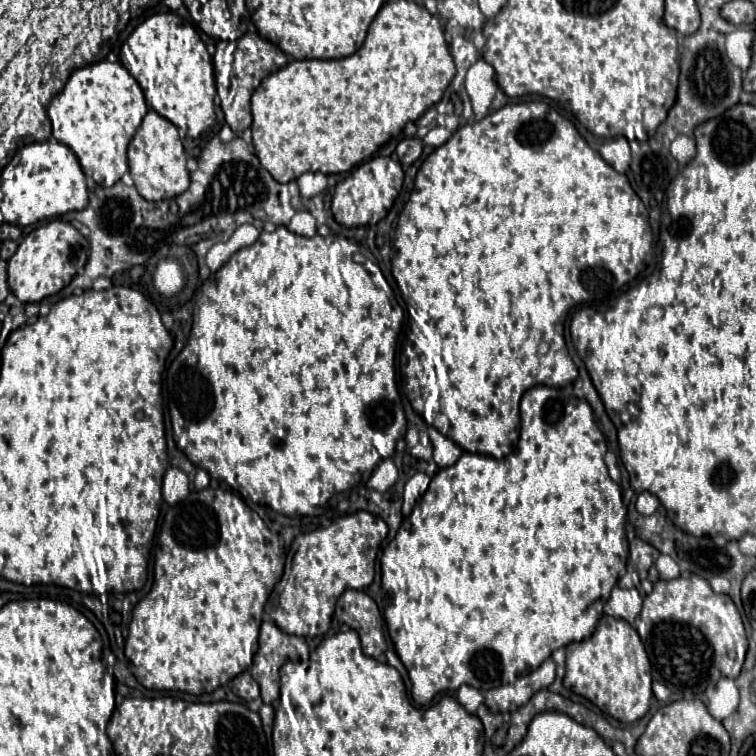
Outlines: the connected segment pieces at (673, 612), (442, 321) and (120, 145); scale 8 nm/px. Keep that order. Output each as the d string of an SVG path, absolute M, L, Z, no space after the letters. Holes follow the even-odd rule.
M698 575L656 581L634 627L650 657L652 677L672 691L698 695L720 677L736 679L742 671L748 641L740 613L728 595L714 593Z
M542 101L530 103L508 103L494 113L488 113L480 121L466 123L452 137L434 149L422 163L416 175L414 191L398 219L394 237L394 259L392 275L400 287L402 299L406 301L406 311L410 317L408 338L415 354L404 354L406 364L400 365L404 380L404 393L410 399L414 411L428 425L436 427L442 435L448 435L462 451L492 455L496 459L512 453L520 439L520 399L534 385L562 387L578 377L578 369L572 363L566 343L564 343L564 321L568 311L586 301L602 301L610 293L620 291L630 283L644 267L646 259L652 257L652 229L648 221L648 211L640 197L630 187L630 181L616 173L598 151L594 151L576 131L574 123L562 117L558 111L550 109ZM546 343L548 351L540 353L540 345Z
M110 61L74 71L66 87L48 105L54 137L76 153L82 171L100 187L112 187L128 171L126 149L146 113L144 91L136 79L120 63Z

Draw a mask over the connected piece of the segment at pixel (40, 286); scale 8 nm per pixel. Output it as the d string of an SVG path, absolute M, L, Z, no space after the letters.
M50 221L40 225L30 235L24 237L18 251L8 261L8 285L10 291L22 303L36 303L44 297L58 293L66 287L86 265L90 243L88 239L66 221Z

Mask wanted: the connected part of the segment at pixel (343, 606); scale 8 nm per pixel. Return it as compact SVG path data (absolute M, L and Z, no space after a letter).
M344 591L344 595L340 595L336 603L336 619L346 623L360 635L362 649L366 655L380 657L386 651L384 619L376 601L364 591Z

